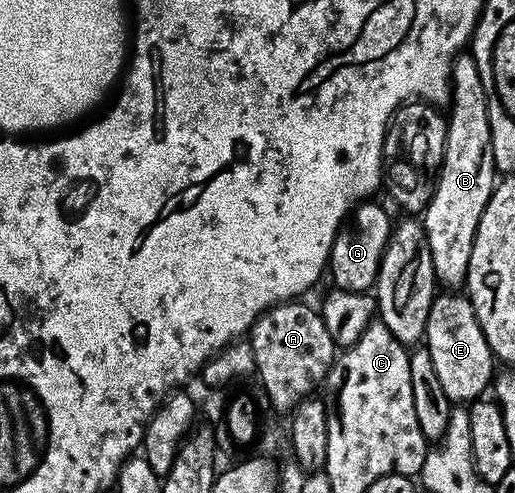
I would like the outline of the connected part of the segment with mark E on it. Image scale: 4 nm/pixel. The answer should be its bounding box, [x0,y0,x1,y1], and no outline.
[425,292,497,404]

